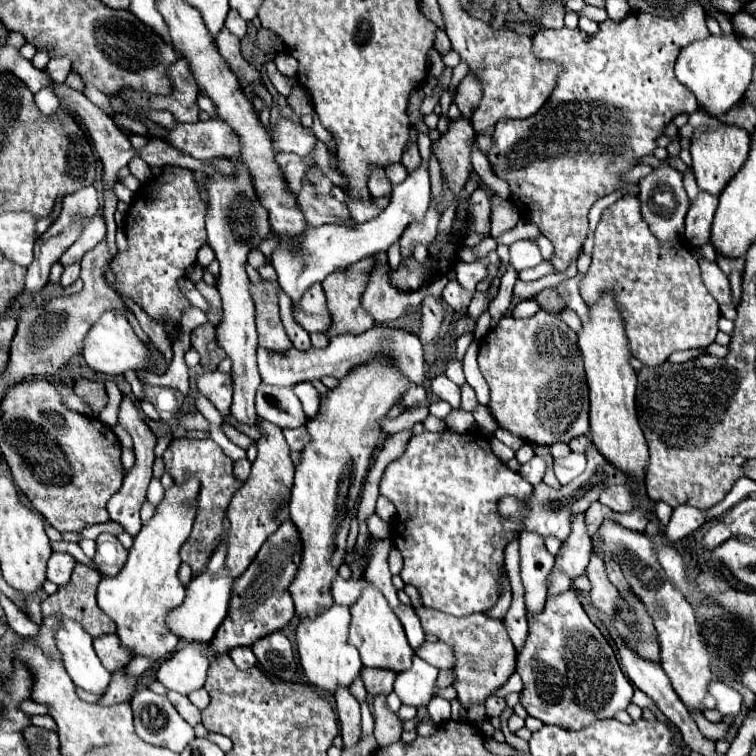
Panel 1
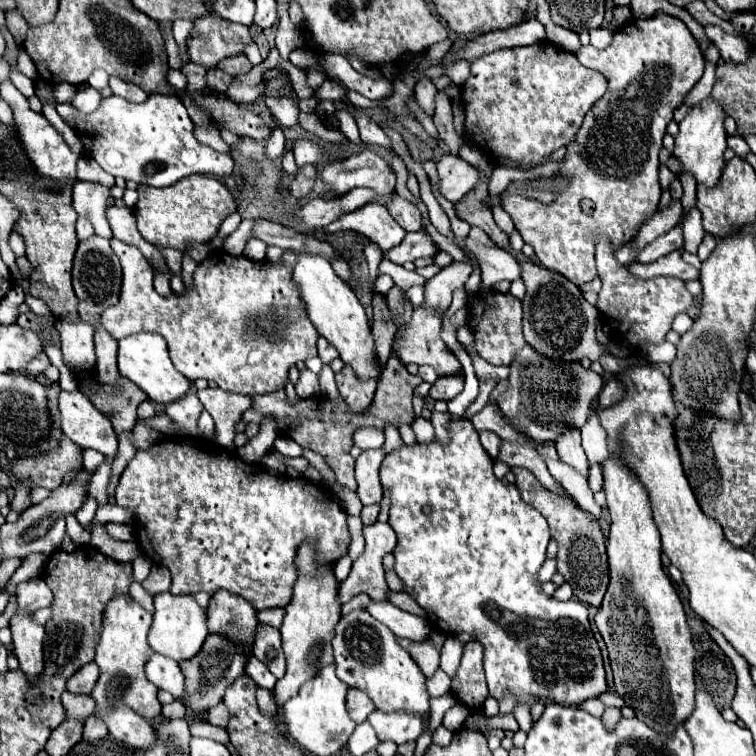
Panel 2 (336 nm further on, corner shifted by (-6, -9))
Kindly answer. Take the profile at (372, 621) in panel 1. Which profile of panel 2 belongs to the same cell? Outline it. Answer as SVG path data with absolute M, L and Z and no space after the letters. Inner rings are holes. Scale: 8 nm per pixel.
M353 610L339 620L333 638L333 656L335 674L339 674L339 680L347 682L351 688L363 690L373 700L377 710L403 710L421 716L429 712L429 694L425 686L427 678L413 662L413 658L397 644L393 632L379 620L371 618L367 610Z

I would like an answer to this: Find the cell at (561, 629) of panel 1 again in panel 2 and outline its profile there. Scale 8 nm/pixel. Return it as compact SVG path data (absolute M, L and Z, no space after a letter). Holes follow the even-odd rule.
M465 418L453 420L449 430L451 430L451 444L443 446L443 444L433 440L431 444L403 446L403 448L387 454L383 464L381 464L381 484L383 484L383 488L391 490L389 524L397 534L397 546L393 550L393 556L395 556L393 570L397 572L397 576L403 582L403 592L407 592L421 608L427 610L427 614L431 614L431 618L433 618L431 624L435 628L441 628L445 634L467 632L475 640L479 640L479 644L485 650L483 666L485 666L485 674L487 674L489 696L501 698L505 690L511 690L515 694L515 698L525 702L527 706L533 706L537 702L537 698L549 698L549 700L553 700L553 702L557 702L561 706L577 706L579 702L583 702L587 698L597 698L599 694L607 692L607 682L605 682L601 652L599 652L597 640L593 638L585 604L581 604L577 600L559 602L559 600L555 600L551 596L541 594L541 584L537 580L537 572L539 572L541 564L545 562L545 550L547 550L547 544L549 544L549 538L551 538L545 518L535 508L531 508L529 504L525 504L521 500L519 490L515 486L505 486L501 480L495 478L495 474L493 474L493 458L483 450L481 442L479 442L479 436L477 436L477 430L473 428L473 424L469 420L465 420ZM425 504L429 504L433 508L431 514L423 514L421 508Z

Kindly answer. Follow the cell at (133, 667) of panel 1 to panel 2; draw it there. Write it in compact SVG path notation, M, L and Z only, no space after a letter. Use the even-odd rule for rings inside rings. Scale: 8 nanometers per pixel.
M89 716L85 722L85 728L83 728L83 740L97 742L99 738L105 738L105 736L107 736L107 726L101 720L97 720L95 716Z

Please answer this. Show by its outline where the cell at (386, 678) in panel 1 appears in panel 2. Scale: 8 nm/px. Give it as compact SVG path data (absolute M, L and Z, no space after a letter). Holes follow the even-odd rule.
M357 688L347 690L347 712L349 712L351 720L355 720L355 724L365 722L373 710L375 710L375 704L371 702L371 698L367 698L365 692L361 692Z

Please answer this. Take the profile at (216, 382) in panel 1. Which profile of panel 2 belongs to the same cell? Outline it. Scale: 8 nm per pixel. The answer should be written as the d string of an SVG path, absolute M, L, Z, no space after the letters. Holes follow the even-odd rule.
M187 394L185 398L167 404L165 412L181 428L181 432L185 436L199 436L197 418L199 418L201 410L203 410L203 404L199 402L199 398L195 394Z

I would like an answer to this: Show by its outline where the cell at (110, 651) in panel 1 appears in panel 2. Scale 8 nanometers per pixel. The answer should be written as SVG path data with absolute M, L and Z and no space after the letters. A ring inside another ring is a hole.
M89 662L87 666L79 668L69 680L67 680L67 690L75 694L89 694L91 688L95 686L99 678L99 668L95 662Z

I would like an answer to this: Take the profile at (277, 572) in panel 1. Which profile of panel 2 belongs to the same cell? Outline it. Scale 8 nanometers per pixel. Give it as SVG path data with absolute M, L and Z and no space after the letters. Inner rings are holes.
M211 634L197 656L193 656L191 660L179 662L179 668L183 670L183 676L185 676L185 694L181 702L187 706L187 710L191 710L195 716L201 718L207 710L211 710L223 700L225 688L231 686L235 678L239 678L245 672L245 662L247 662L247 656L239 646L227 642L227 638L223 636Z

